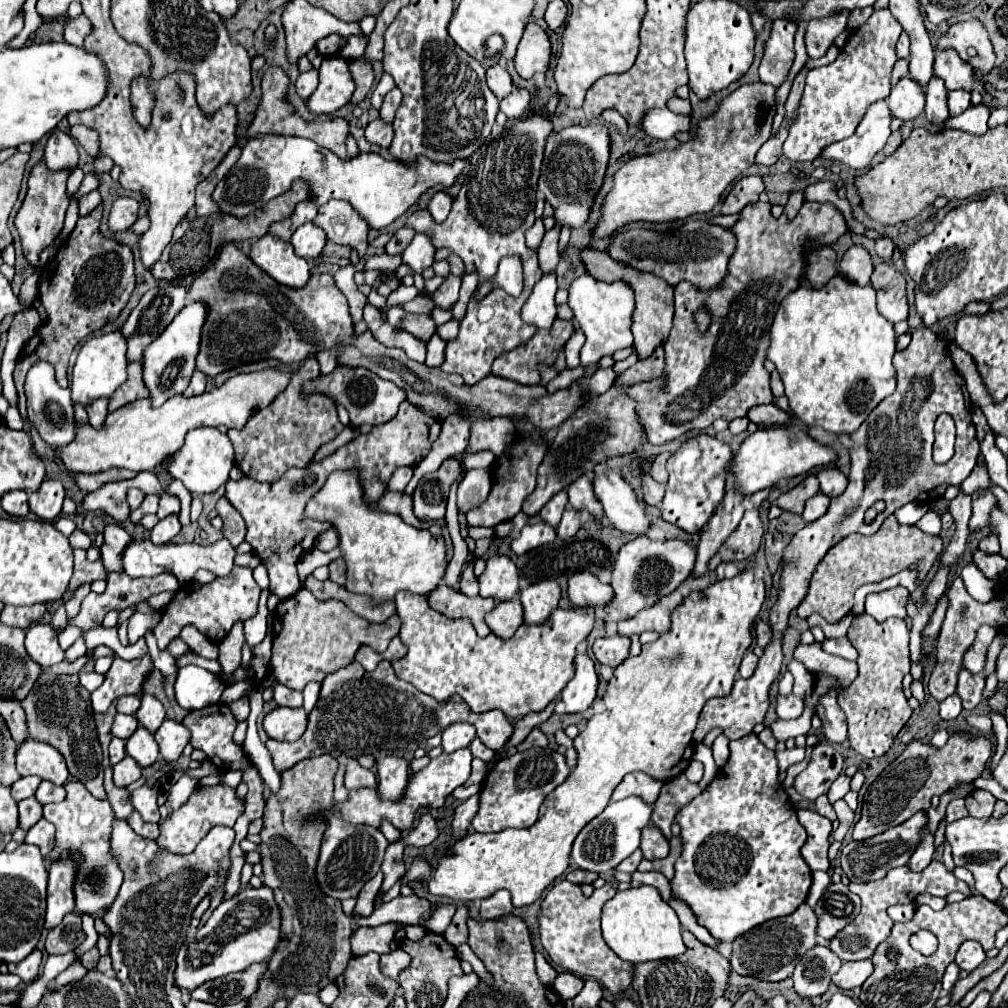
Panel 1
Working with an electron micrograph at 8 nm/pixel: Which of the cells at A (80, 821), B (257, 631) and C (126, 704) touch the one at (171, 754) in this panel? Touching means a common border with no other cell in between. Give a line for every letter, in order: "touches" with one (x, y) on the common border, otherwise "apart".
A: apart
B: apart
C: apart

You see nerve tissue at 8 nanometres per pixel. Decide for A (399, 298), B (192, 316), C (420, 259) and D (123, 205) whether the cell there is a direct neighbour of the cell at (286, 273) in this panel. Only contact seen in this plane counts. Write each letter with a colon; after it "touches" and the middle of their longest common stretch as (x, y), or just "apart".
A: apart
B: apart
C: apart
D: apart

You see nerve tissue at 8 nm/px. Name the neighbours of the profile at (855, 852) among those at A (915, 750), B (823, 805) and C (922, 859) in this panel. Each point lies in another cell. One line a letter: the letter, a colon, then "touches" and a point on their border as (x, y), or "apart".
A: touches (890, 827)
B: apart
C: touches (918, 845)

